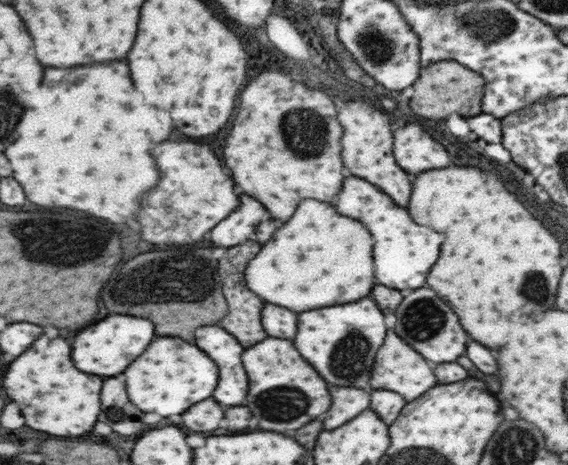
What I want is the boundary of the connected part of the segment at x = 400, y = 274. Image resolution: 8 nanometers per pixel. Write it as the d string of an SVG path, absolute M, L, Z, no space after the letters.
M358 177L346 179L346 191L338 195L336 207L338 211L342 211L342 215L358 219L368 229L374 241L372 257L374 257L376 283L392 287L396 291L418 289L424 285L428 269L438 259L438 249L440 249L444 235L432 231L430 227L412 223L408 213L402 207L396 207L388 195L380 193L376 187L372 187L370 183Z

